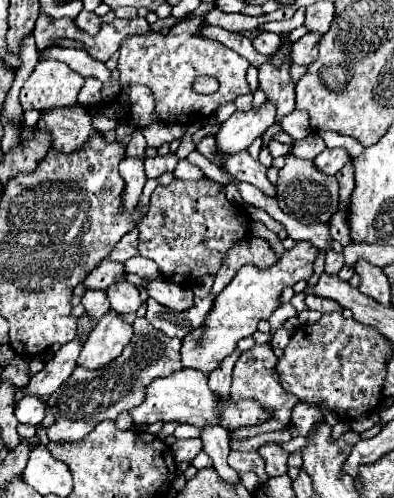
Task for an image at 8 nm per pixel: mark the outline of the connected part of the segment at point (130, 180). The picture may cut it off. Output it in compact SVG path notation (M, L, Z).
M125 158L121 164L119 164L119 172L125 180L125 192L123 192L123 208L125 210L133 210L139 202L139 196L141 196L141 190L147 182L147 176L145 176L145 170L143 170L143 160L139 158Z

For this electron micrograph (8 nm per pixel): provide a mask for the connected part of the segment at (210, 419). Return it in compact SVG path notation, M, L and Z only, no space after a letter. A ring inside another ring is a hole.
M183 368L167 378L157 378L147 386L147 398L143 400L141 406L131 410L133 422L135 424L153 424L153 422L183 422L183 424L191 424L195 428L205 428L205 426L223 426L229 432L239 430L243 426L255 426L255 424L263 424L271 418L271 414L259 406L257 400L227 400L223 402L221 398L217 398L217 394L213 390L209 390L207 386L207 374L199 372L199 370L191 370L191 368Z

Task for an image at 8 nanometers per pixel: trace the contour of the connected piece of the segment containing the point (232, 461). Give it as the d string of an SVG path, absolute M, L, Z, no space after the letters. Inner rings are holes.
M231 452L229 454L229 466L233 470L239 470L241 472L255 472L259 474L261 482L267 482L267 474L265 474L265 460L261 458L259 452Z

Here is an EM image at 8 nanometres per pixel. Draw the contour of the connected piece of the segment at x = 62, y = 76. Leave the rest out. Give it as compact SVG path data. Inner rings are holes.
M39 60L31 76L27 78L25 86L21 88L21 106L23 110L47 110L47 108L63 108L63 106L75 106L77 94L83 88L83 76L71 70L67 64L59 60Z

